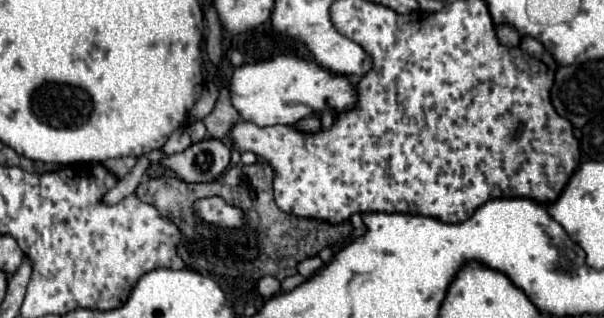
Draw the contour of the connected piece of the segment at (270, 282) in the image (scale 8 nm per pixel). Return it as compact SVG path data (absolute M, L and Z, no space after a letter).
M265 276L265 278L261 278L261 280L259 280L257 290L259 290L259 294L261 294L261 296L271 298L271 296L275 296L275 294L279 294L279 292L281 292L281 284L279 284L273 276Z

